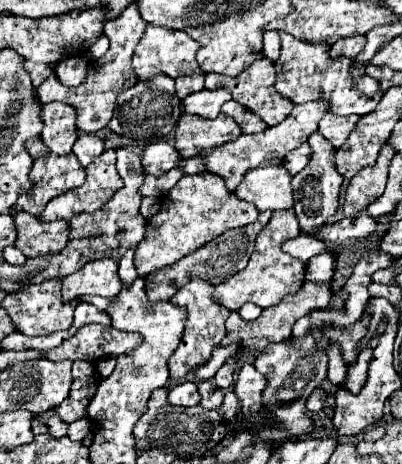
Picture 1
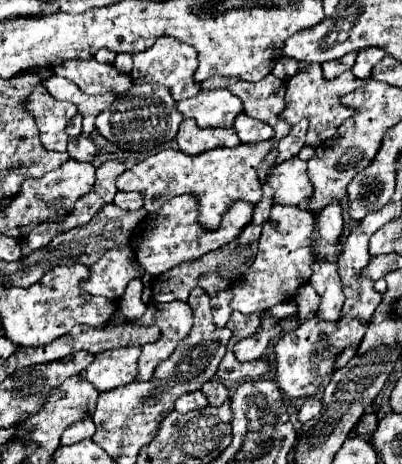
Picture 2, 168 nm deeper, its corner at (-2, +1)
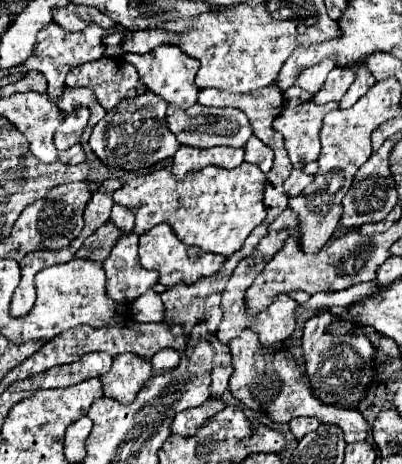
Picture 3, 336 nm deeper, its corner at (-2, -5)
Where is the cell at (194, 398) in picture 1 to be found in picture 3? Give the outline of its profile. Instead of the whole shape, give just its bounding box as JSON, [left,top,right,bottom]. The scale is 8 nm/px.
[172,397,226,437]

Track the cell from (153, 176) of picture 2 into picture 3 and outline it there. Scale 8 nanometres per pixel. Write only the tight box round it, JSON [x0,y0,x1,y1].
[112,163,266,257]

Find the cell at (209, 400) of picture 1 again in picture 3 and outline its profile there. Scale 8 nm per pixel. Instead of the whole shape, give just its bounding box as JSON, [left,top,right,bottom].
[212,365,232,397]

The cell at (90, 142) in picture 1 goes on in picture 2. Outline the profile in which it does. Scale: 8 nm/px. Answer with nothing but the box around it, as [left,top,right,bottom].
[68,133,96,163]

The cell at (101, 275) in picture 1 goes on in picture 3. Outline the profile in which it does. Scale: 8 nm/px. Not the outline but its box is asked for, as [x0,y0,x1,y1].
[104,235,158,303]

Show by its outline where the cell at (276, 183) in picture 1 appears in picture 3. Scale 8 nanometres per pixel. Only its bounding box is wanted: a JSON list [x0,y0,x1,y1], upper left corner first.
[284,169,314,197]

